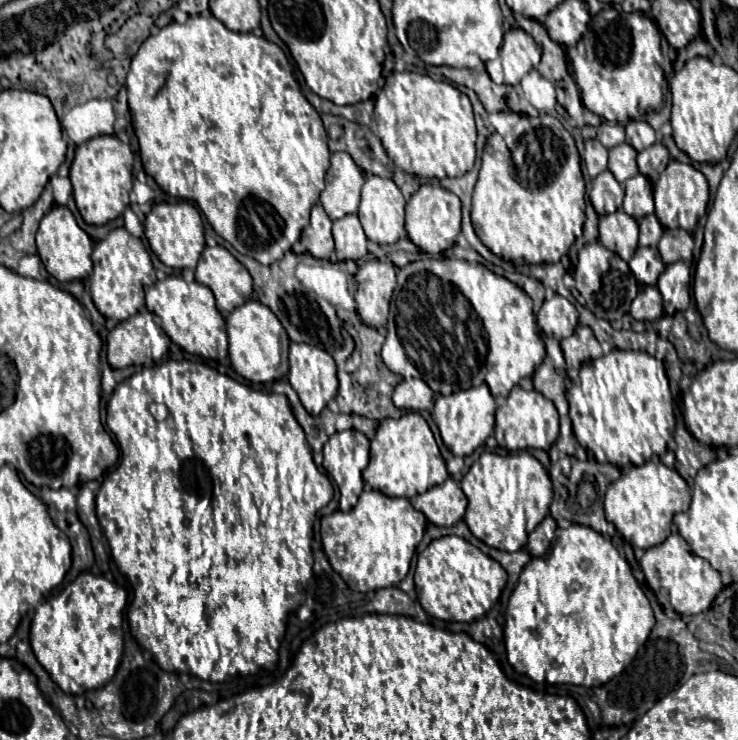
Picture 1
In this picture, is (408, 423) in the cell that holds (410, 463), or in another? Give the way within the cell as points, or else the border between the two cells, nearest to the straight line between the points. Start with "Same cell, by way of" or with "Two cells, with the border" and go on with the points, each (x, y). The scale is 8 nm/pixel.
Same cell, by way of (411, 444)

